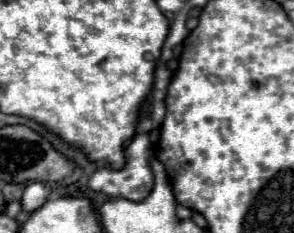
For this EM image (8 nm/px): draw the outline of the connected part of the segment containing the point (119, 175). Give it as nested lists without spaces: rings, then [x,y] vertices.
[[[148,133],[136,135],[132,145],[124,153],[124,167],[112,169],[110,165],[102,165],[88,179],[88,187],[92,191],[102,191],[110,197],[120,197],[128,201],[146,199],[154,187],[154,175],[150,169],[152,143]]]

